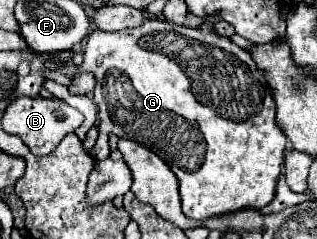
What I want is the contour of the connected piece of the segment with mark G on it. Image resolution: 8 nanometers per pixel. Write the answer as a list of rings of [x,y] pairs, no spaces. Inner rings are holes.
[[[217,18],[205,22],[201,28],[185,28],[171,22],[145,20],[133,30],[95,30],[87,38],[83,66],[77,68],[72,62],[66,62],[56,69],[69,76],[89,70],[97,78],[95,104],[99,108],[99,138],[91,156],[95,160],[109,158],[109,134],[135,140],[153,150],[171,166],[179,180],[183,214],[197,222],[245,208],[259,210],[271,204],[287,146],[287,138],[275,122],[275,100],[263,72],[251,54],[213,32],[215,22]],[[147,36],[151,36],[151,50],[141,46],[141,38]]]

